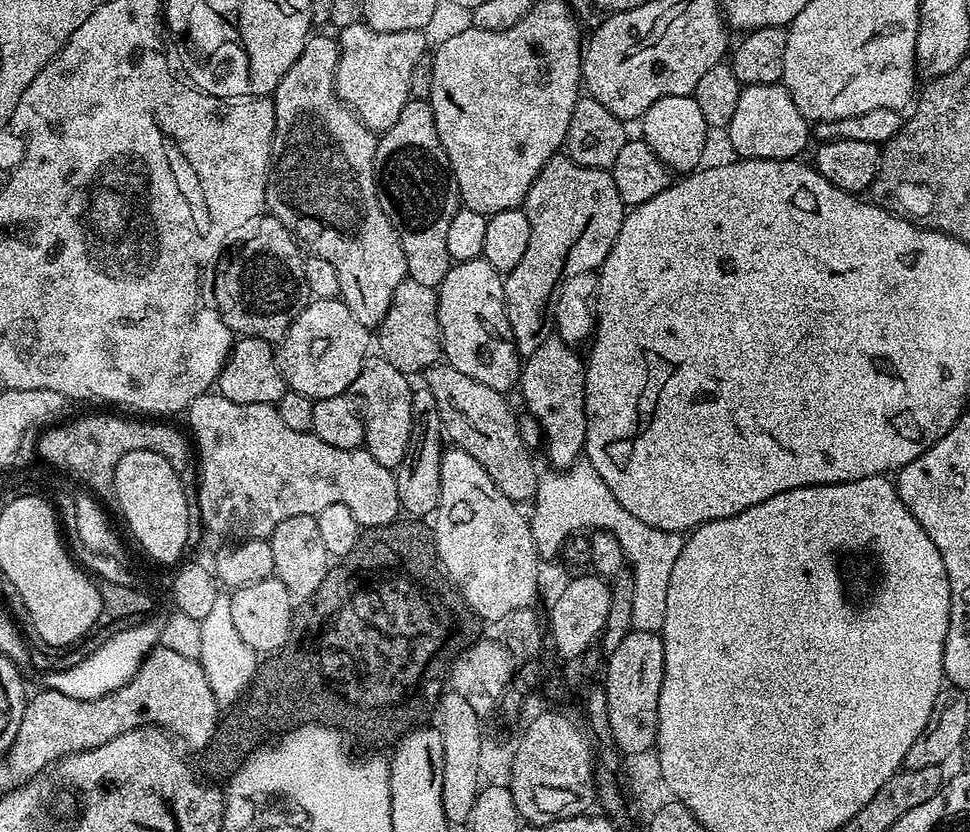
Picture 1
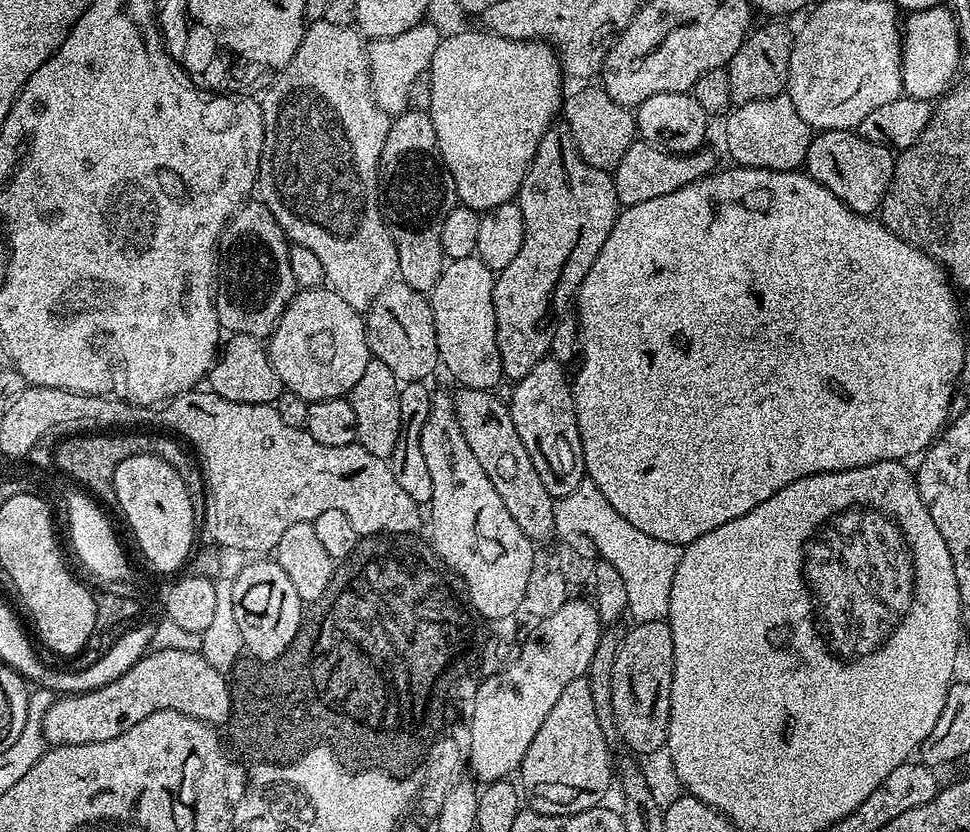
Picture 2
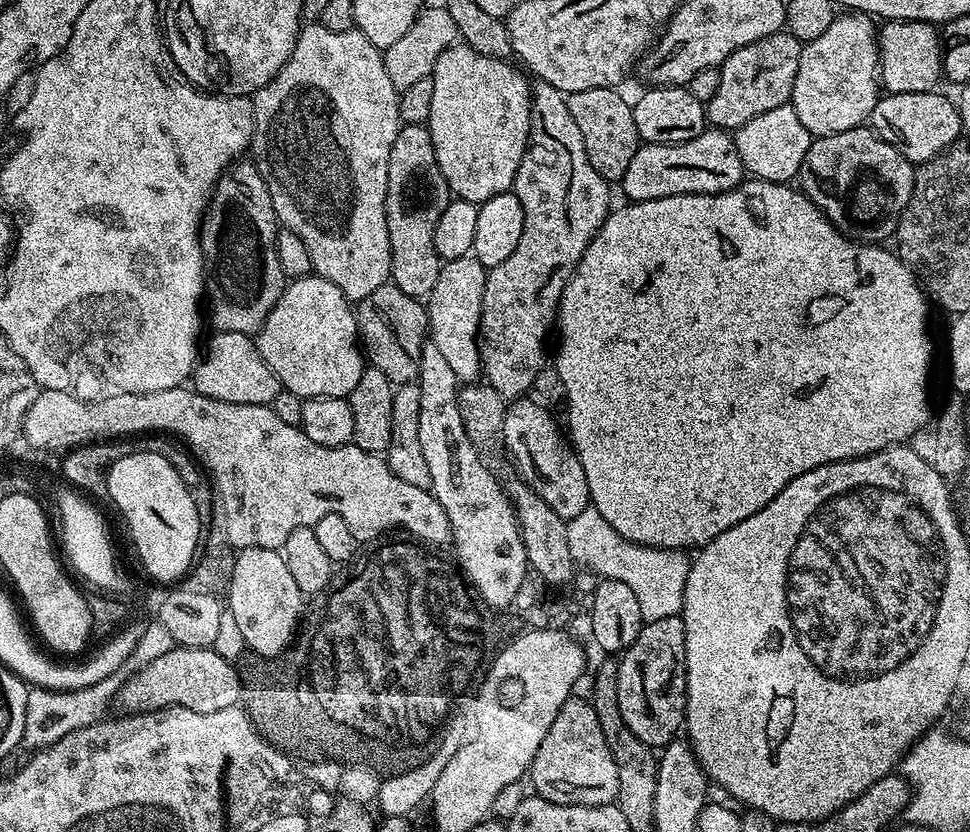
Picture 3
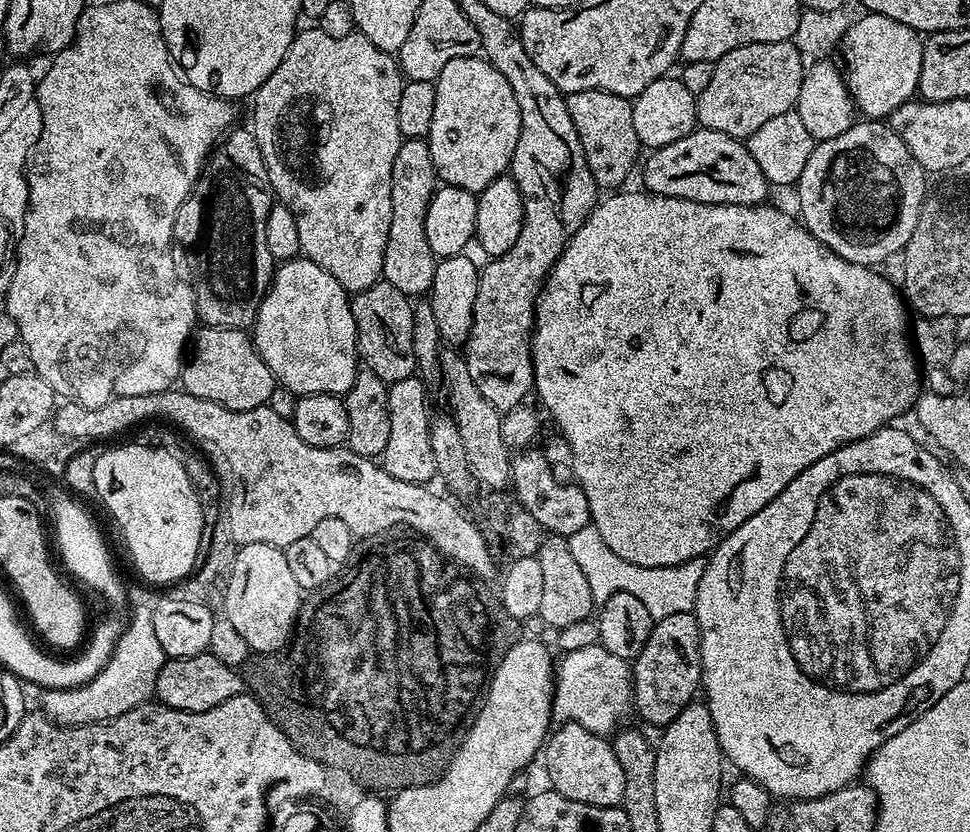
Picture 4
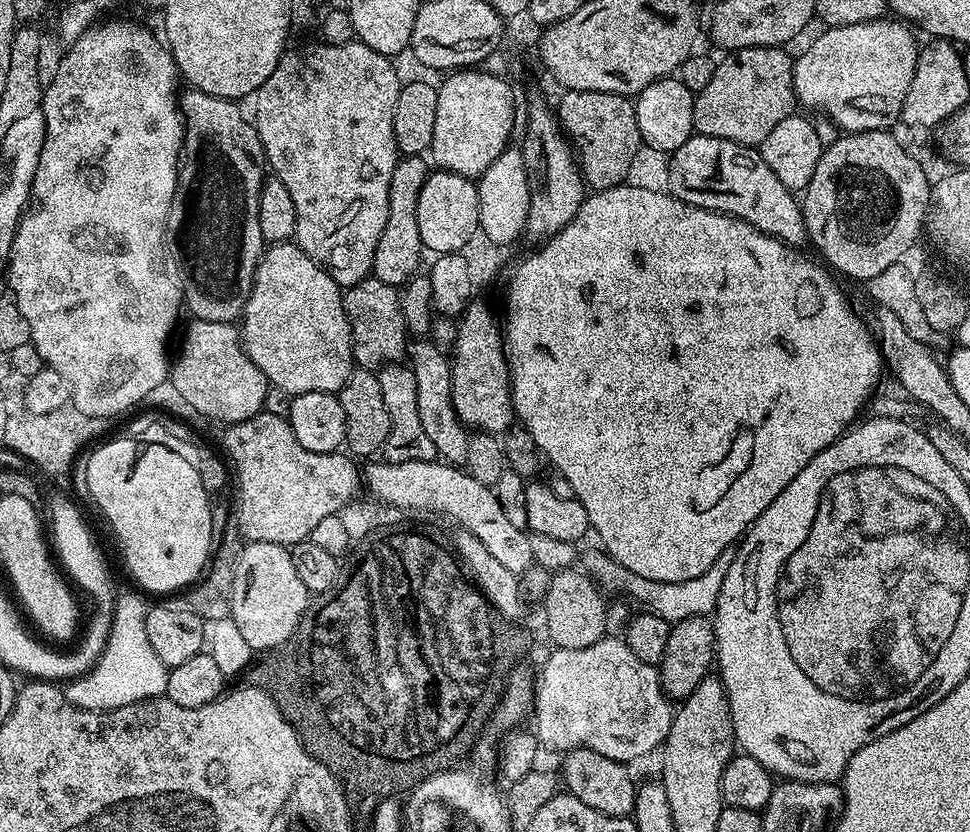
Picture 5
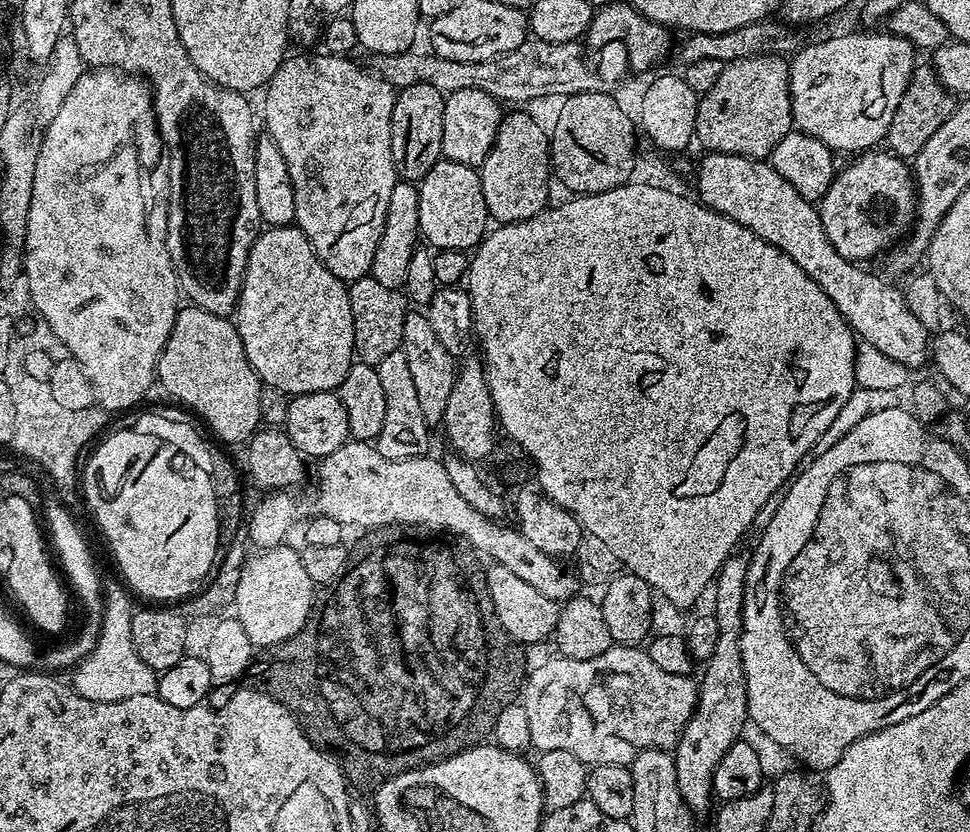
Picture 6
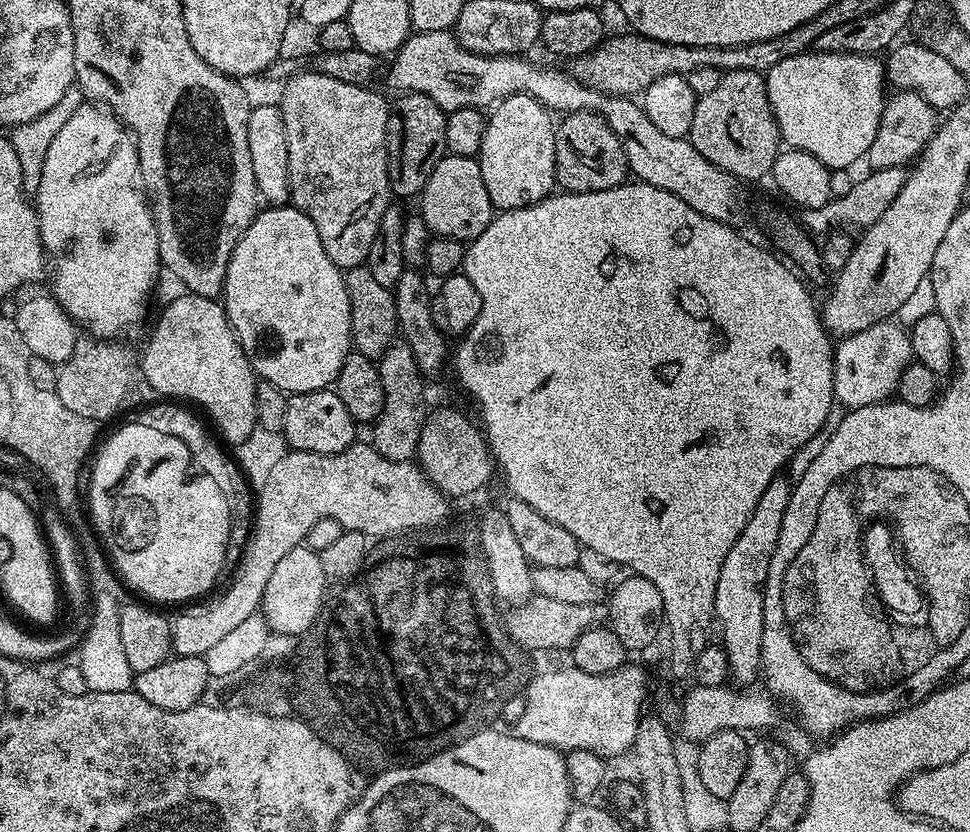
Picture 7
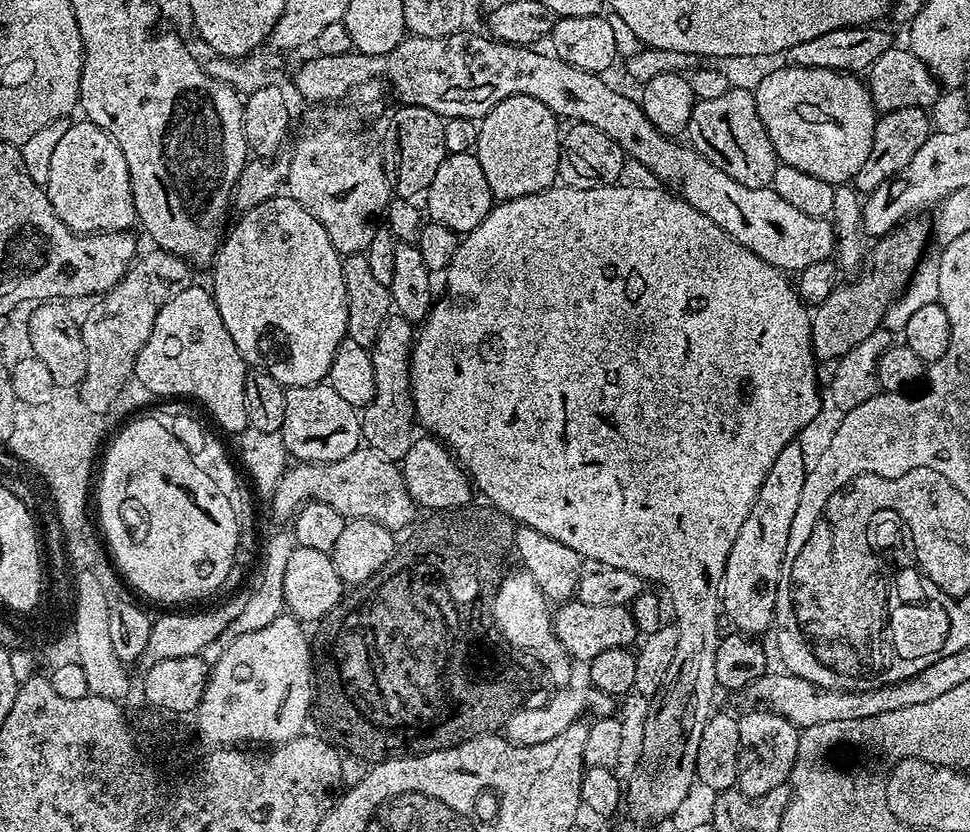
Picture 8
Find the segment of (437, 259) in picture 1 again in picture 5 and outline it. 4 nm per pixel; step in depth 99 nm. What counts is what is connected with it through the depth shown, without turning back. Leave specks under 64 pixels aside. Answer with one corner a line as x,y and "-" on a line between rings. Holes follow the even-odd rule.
404,156
397,159
394,178
390,178
388,217
382,238
378,238
378,250
374,250
372,276
397,289
421,271
420,259
426,256
422,234
418,234
418,194
422,194
429,171
430,164
424,156

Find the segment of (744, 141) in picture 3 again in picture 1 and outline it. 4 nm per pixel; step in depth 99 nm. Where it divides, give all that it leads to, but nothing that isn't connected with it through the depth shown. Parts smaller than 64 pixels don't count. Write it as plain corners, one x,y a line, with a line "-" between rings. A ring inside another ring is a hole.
783,83
746,84
738,94
738,106
734,118
726,129
728,140
737,157
745,160
794,160
810,140
810,124
794,106
794,98

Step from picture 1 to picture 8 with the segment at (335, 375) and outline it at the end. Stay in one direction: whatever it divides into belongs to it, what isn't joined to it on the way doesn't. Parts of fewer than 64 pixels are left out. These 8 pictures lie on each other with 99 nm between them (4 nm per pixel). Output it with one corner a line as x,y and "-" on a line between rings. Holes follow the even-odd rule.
287,194
275,196
254,206
249,212
243,213
239,219
240,221
237,224
235,221
225,235
214,261
216,273
212,276
210,291
216,297
218,314
222,314
222,322
226,322
226,330
230,330
230,338
234,338
234,346
238,346
238,354
242,354
245,364
252,368
261,368
263,372
270,374
270,378
284,385
285,389
319,384
327,377
330,366
334,362
334,354
348,335
348,299
346,298
346,282
342,278
344,262
341,253
334,250
322,222
318,222
318,218
310,214
310,210
306,210

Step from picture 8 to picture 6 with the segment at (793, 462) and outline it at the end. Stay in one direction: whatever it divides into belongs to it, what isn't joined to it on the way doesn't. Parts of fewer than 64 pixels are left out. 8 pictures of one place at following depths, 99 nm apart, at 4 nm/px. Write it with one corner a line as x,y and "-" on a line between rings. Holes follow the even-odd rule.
733,554
720,567
714,581
716,609
714,615
718,624
718,642
715,643
713,656
703,665
704,677
699,677
700,693
696,699
696,709
686,722
680,741
674,749
678,790
693,813
704,812
714,804
712,779
722,754
730,750
735,740
741,739
744,724
749,723
748,699
744,685
744,671
740,661
740,615
744,609
744,579
748,573
747,555

